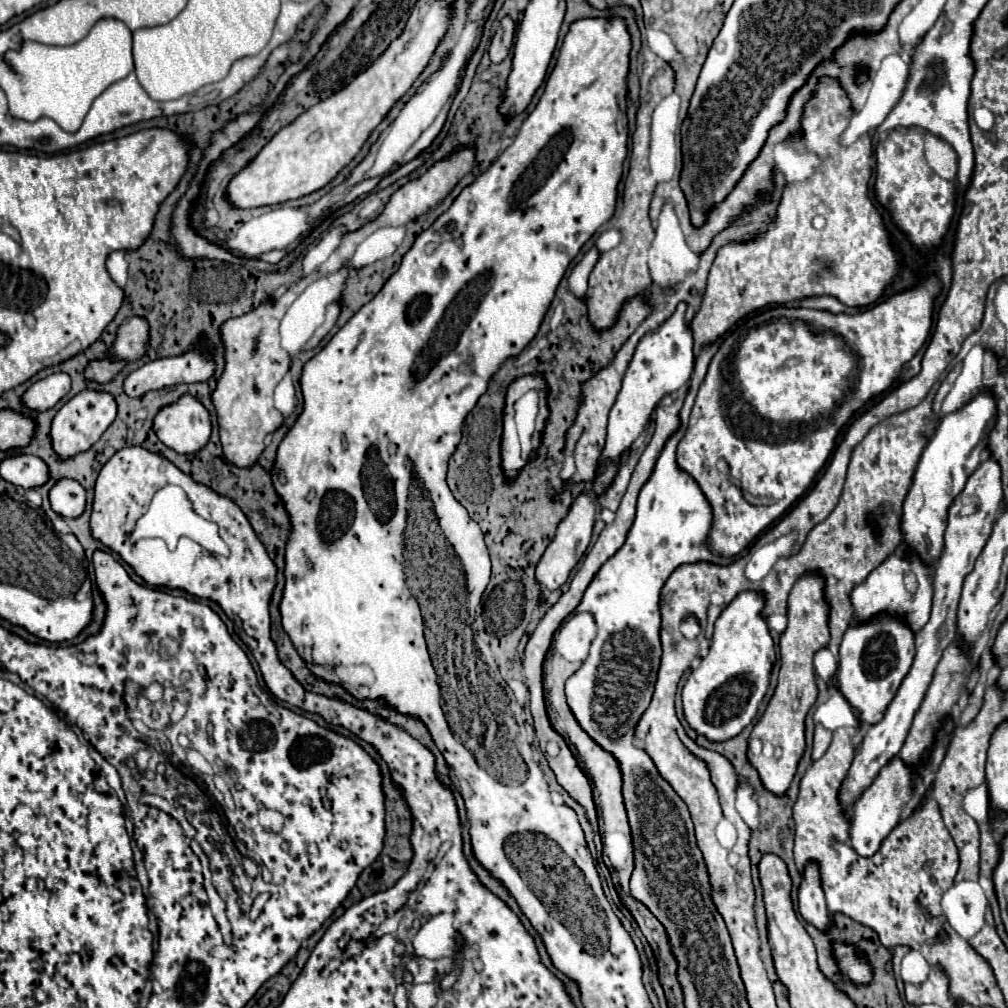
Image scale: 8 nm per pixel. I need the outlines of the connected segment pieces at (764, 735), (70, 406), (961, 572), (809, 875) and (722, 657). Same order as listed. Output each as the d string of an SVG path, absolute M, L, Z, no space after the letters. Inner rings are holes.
M803 574L795 582L789 594L787 616L789 616L789 624L779 640L779 648L781 648L779 684L775 688L773 698L769 700L767 710L763 712L763 716L759 718L759 722L751 732L751 738L763 740L763 752L749 756L765 788L777 796L783 796L785 790L789 788L797 764L805 752L805 718L809 708L817 700L813 654L829 644L829 626L827 626L829 604L825 602L825 578L821 578L821 574ZM775 746L783 748L781 758L773 756Z
M83 390L83 392L79 392L53 418L51 440L53 440L55 452L61 458L69 458L73 454L89 450L101 438L101 434L107 430L109 422L115 420L115 414L117 414L117 406L115 406L115 400L113 400L111 394L95 392L95 390Z
M993 458L983 460L981 466L969 476L965 490L961 494L977 498L975 512L961 514L961 508L963 508L961 496L957 496L953 506L949 508L949 520L947 520L947 530L945 530L945 550L943 550L943 554L937 562L935 574L933 574L933 608L931 608L931 614L929 614L929 622L917 632L917 640L915 640L917 642L917 654L915 654L913 666L911 666L909 674L903 678L893 702L887 706L881 722L875 722L873 726L869 726L865 736L863 736L859 752L857 752L853 764L851 764L849 776L845 778L845 782L841 786L839 796L841 796L843 808L853 806L853 802L861 796L861 792L867 786L871 786L871 782L875 780L879 770L895 754L899 754L899 750L905 744L905 738L909 734L913 716L919 710L929 684L933 682L933 674L935 674L935 668L941 660L941 654L949 646L949 642L955 640L955 614L957 614L957 604L959 604L963 580L973 570L973 562L981 554L981 550L983 550L983 546L985 546L985 542L987 542L987 538L993 530L993 522L997 520L997 514L1001 512L1003 490L1001 490L1001 468L999 468L999 464Z
M809 862L803 872L803 882L799 888L799 914L805 922L813 924L817 930L823 932L829 930L833 924L833 916L827 910L819 880L819 868L815 862Z
M745 590L733 598L715 622L709 654L691 672L683 688L683 708L689 726L713 742L737 736L757 714L759 702L769 688L769 676L775 662L775 642L771 638L765 614L765 596Z

